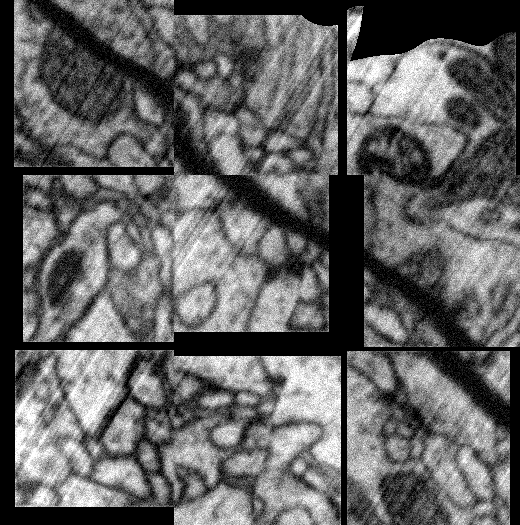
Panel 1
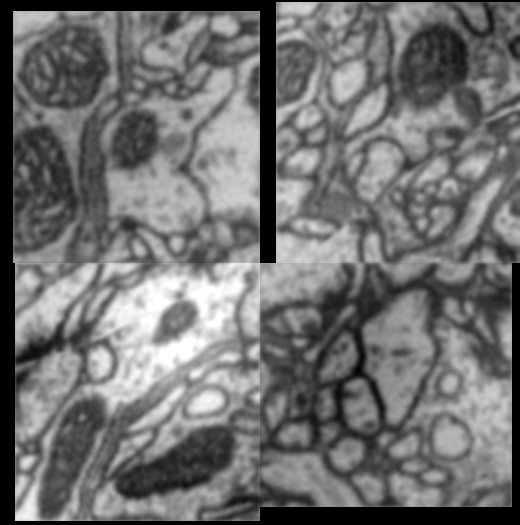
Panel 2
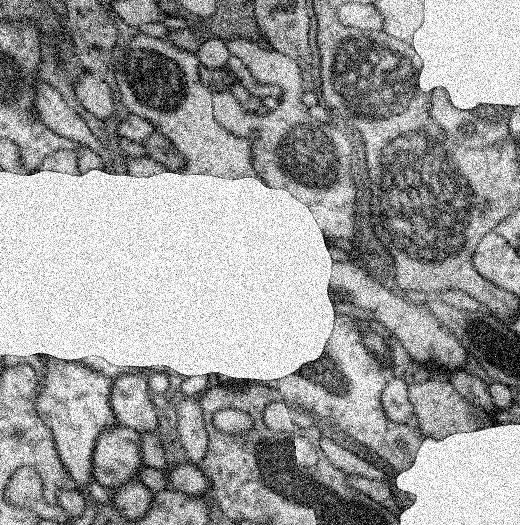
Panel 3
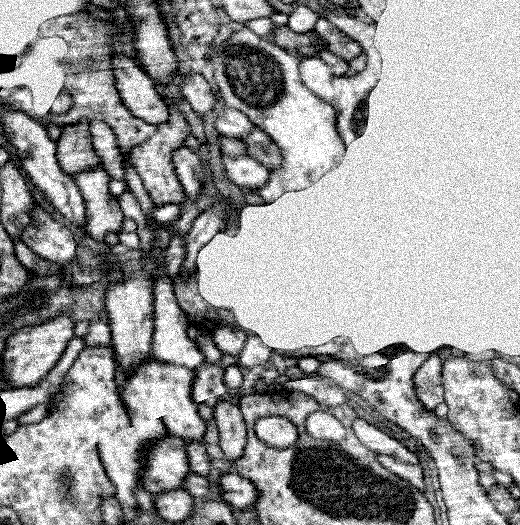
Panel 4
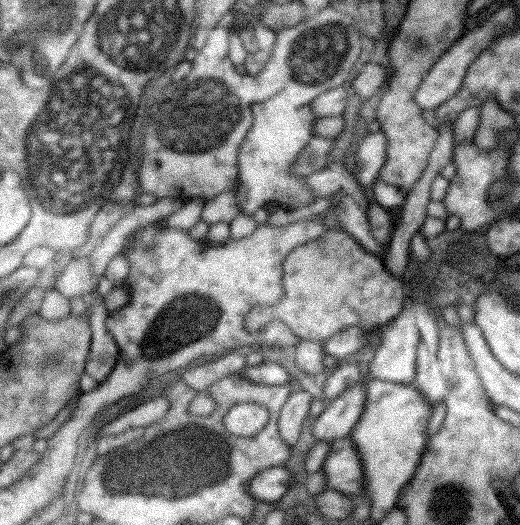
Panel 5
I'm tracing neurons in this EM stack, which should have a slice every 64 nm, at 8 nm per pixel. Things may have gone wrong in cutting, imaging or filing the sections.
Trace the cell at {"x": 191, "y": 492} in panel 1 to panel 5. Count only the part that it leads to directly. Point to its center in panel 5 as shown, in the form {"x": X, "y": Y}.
{"x": 296, "y": 411}

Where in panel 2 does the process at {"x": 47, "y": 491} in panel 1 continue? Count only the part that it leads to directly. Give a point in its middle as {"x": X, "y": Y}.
{"x": 435, "y": 476}

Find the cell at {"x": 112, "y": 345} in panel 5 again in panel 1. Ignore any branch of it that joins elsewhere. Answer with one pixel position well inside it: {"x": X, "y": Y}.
{"x": 398, "y": 449}

